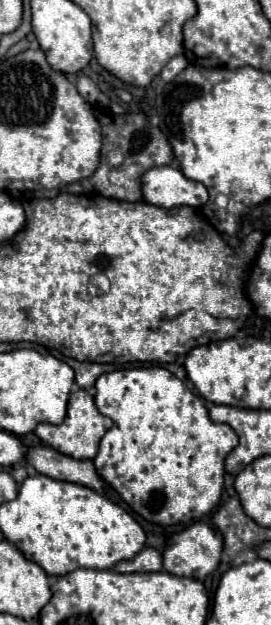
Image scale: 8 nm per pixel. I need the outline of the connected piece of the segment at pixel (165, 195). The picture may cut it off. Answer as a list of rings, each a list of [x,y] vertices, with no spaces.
[[[153,167],[143,175],[143,199],[159,207],[201,207],[209,201],[203,183],[187,179],[177,167]]]

